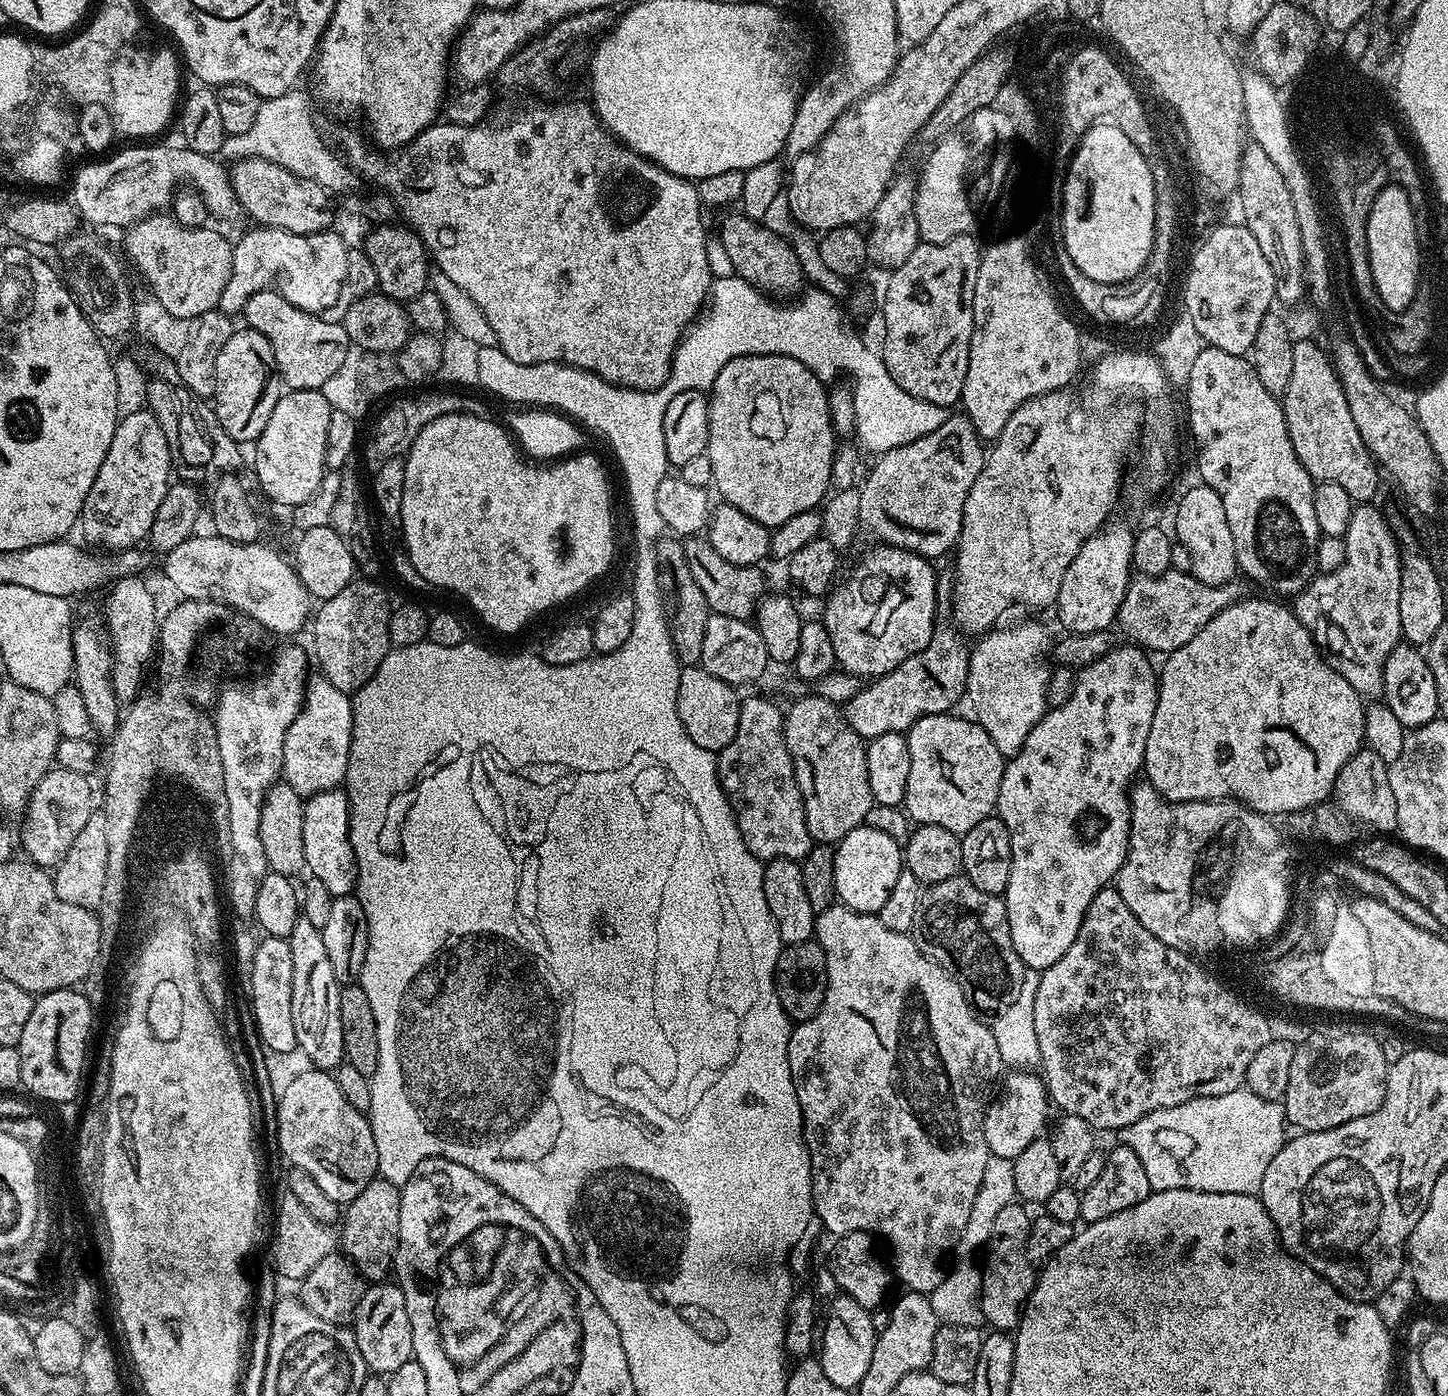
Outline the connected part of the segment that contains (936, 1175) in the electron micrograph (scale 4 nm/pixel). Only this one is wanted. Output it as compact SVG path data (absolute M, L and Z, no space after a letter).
M839 902L831 904L816 917L814 939L826 954L826 994L818 1014L814 1014L814 1018L809 1020L799 1021L793 1027L788 1043L790 1074L794 1078L798 1102L804 1115L804 1141L808 1147L812 1167L814 1215L821 1219L823 1231L832 1235L832 1238L839 1238L851 1232L867 1232L881 1241L884 1239L892 1251L890 1260L894 1265L895 1279L897 1276L905 1284L905 1289L931 1294L944 1281L946 1265L960 1242L962 1230L966 1230L970 1206L974 1206L978 1186L982 1186L982 1174L986 1174L986 1162L990 1153L984 1137L984 1122L990 1108L988 1091L991 1090L996 1075L1002 1071L998 1042L994 1042L991 1027L980 1021L983 1019L969 1004L962 986L954 982L952 975L942 970L938 962L926 958L926 954L918 950L909 933L895 932L882 926L879 915L855 912L853 908L847 908Z

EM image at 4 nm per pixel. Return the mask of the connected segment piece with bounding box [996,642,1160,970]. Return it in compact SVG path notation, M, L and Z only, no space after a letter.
M1124 642L1124 645L1109 648L1108 653L1098 658L1092 664L1079 669L1076 685L1068 696L1065 704L1057 708L1049 707L1039 721L1029 730L1024 745L1017 750L1015 756L1005 763L1002 774L1002 786L998 790L998 802L996 812L1000 820L1006 826L1010 834L1010 850L1012 851L1012 865L1010 866L1010 882L1002 894L1002 899L1008 911L1010 922L1010 938L1014 942L1014 950L1018 950L1018 958L1022 958L1025 968L1046 969L1054 966L1066 950L1070 950L1070 942L1078 934L1082 926L1082 918L1094 902L1094 894L1098 894L1103 888L1109 887L1115 881L1118 870L1128 853L1128 834L1130 832L1129 821L1130 806L1128 805L1128 793L1134 781L1141 775L1146 754L1146 738L1150 738L1150 722L1154 722L1154 710L1158 702L1160 686L1158 672L1150 661L1149 653L1139 646Z

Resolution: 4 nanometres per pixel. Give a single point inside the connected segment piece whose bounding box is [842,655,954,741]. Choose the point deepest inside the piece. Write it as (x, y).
(905, 695)

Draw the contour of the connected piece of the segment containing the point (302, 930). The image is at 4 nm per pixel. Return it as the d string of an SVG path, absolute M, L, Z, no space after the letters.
M300 915L294 930L287 937L290 954L294 954L294 1034L296 1047L308 1055L309 1065L320 1070L335 1070L345 1063L342 1042L342 1014L338 1010L338 998L342 987L334 978L330 957L326 954L326 942L322 942L320 930Z

